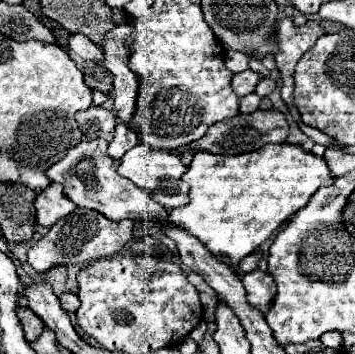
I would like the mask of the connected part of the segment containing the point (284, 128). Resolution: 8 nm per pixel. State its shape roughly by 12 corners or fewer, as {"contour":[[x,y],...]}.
{"contour":[[269,109],[211,125],[191,151],[239,155],[289,135]]}

